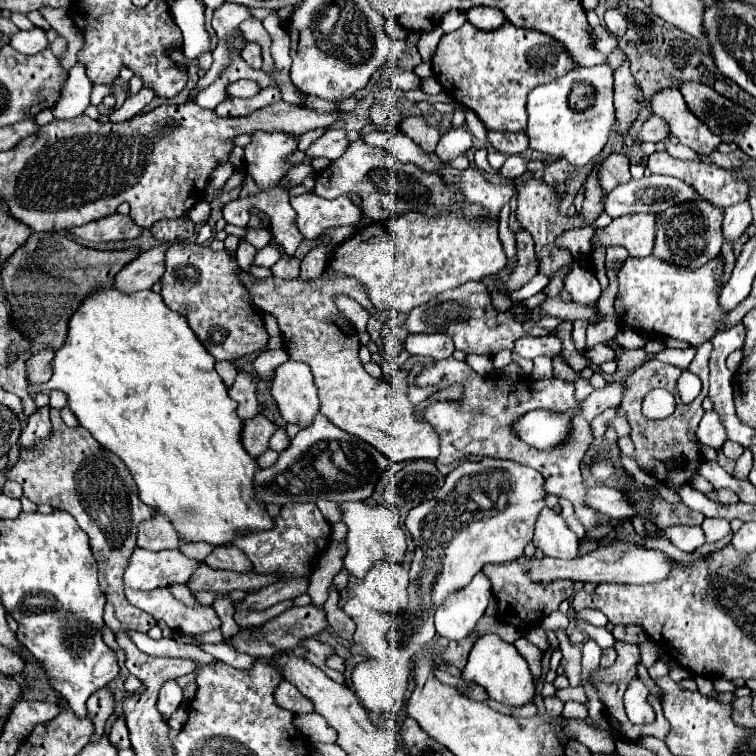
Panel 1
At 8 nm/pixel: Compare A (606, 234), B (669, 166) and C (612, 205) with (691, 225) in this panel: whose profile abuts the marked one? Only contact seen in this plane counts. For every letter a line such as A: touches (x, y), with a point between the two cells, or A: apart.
A: touches (655, 234)
B: touches (712, 203)
C: touches (678, 203)

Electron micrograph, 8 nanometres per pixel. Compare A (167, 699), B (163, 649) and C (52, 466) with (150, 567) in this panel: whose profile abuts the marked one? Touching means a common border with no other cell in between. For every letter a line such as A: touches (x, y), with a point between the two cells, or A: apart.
A: apart
B: apart
C: touches (126, 567)

